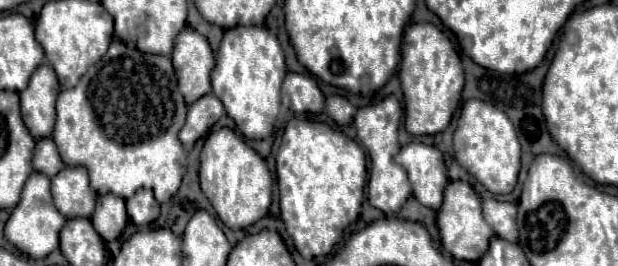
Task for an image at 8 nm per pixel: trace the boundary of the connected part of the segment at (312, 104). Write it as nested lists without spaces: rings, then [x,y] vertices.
[[[287,73],[285,93],[291,99],[291,109],[295,113],[321,113],[325,97],[319,91],[315,77],[303,73]]]

